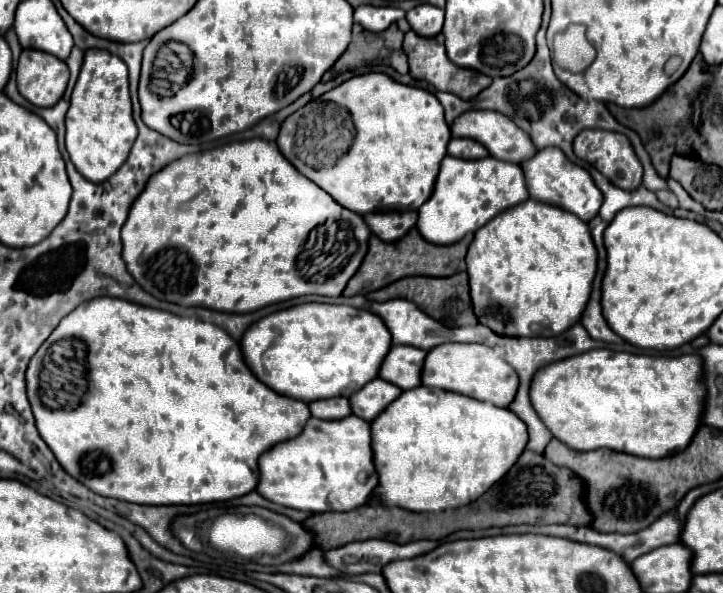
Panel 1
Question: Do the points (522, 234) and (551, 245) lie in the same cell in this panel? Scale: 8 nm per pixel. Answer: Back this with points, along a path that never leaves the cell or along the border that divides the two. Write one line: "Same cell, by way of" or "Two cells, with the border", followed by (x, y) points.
Same cell, by way of (539, 231)

